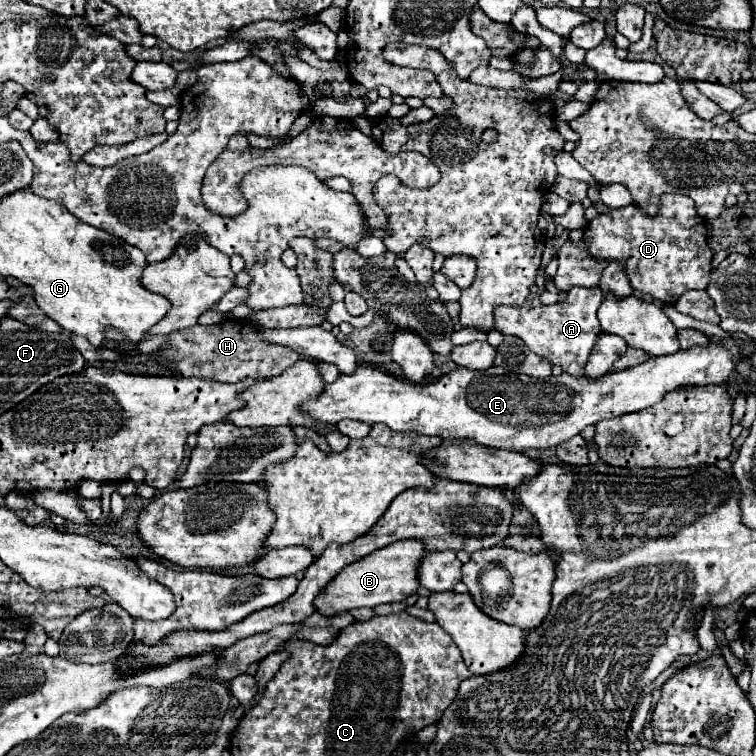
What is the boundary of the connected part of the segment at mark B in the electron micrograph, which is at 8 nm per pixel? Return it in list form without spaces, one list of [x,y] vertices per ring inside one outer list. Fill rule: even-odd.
[[[418,539],[410,541],[396,541],[392,545],[386,545],[364,559],[348,565],[338,573],[338,577],[322,591],[322,595],[314,601],[316,609],[322,615],[336,615],[348,609],[358,609],[358,607],[376,607],[382,603],[396,603],[404,601],[406,597],[414,595],[416,589],[420,587],[418,579],[418,569],[422,555],[426,553],[426,547]]]

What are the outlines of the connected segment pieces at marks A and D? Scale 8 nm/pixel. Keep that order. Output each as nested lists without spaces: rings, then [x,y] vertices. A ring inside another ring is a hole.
[[[574,287],[568,291],[568,299],[558,305],[536,305],[536,307],[498,307],[494,311],[496,327],[504,335],[520,337],[530,351],[544,357],[552,365],[560,365],[566,373],[574,377],[582,377],[582,369],[588,361],[590,349],[594,345],[594,337],[600,333],[600,323],[596,319],[596,311],[602,303],[600,287]]]
[[[662,195],[658,215],[654,217],[646,215],[634,203],[608,209],[584,229],[584,239],[590,239],[590,255],[596,259],[624,261],[632,287],[666,305],[674,305],[690,289],[706,289],[710,281],[714,251],[708,249],[706,219],[696,213],[694,201],[688,197]]]

